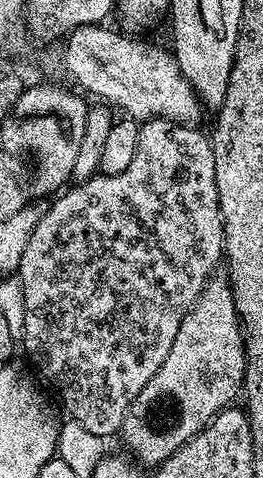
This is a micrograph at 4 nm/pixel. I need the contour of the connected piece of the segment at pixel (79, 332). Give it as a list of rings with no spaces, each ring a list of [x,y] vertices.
[[[152,117],[150,121],[142,122],[133,163],[129,163],[129,167],[117,175],[99,173],[60,192],[52,200],[56,201],[44,208],[43,217],[37,227],[33,227],[33,235],[29,235],[29,243],[25,243],[25,255],[21,255],[17,276],[25,291],[25,327],[21,338],[23,349],[35,360],[40,375],[59,392],[67,408],[66,416],[81,423],[85,431],[104,439],[110,439],[114,433],[116,436],[122,430],[123,420],[133,399],[137,399],[141,387],[145,387],[145,383],[157,375],[157,367],[165,363],[165,355],[169,355],[169,347],[173,347],[173,339],[177,339],[177,327],[181,327],[181,319],[193,307],[212,278],[215,264],[218,261],[220,264],[224,256],[223,220],[221,207],[217,203],[217,171],[213,171],[213,147],[210,136],[201,130],[199,127],[167,121],[163,117]]]

